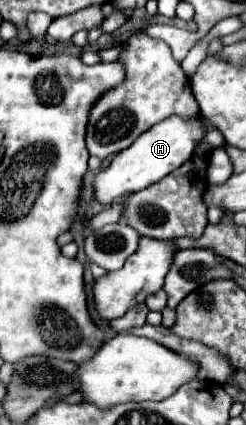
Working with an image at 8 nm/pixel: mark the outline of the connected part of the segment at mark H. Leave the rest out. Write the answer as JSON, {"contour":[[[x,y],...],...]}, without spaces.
{"contour":[[[202,116],[184,120],[184,118],[166,118],[158,126],[152,126],[146,134],[138,136],[134,146],[118,152],[112,158],[112,164],[106,170],[100,170],[92,182],[94,198],[100,204],[114,204],[120,198],[134,194],[158,180],[162,180],[166,174],[182,166],[186,160],[192,158],[194,146],[202,140],[204,128],[202,128]]]}

